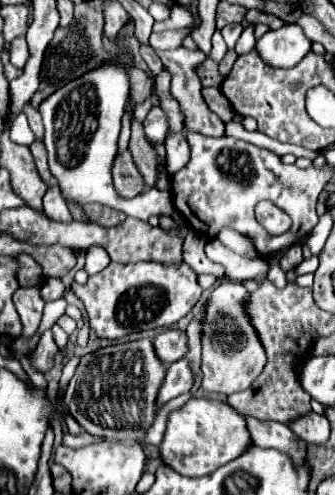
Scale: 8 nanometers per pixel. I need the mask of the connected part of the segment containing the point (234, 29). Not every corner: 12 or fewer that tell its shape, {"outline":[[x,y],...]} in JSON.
{"outline":[[228,24],[220,32],[234,50],[242,24]]}

